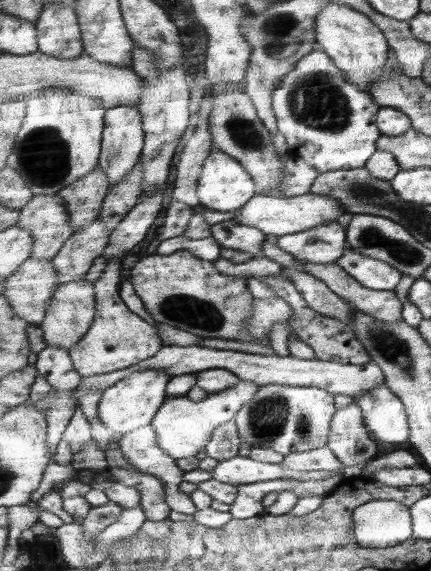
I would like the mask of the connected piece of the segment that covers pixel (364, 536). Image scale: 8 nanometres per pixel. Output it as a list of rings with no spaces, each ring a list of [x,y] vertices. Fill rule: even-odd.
[[[398,499],[368,502],[355,510],[357,543],[366,547],[388,547],[413,537],[411,507]]]

